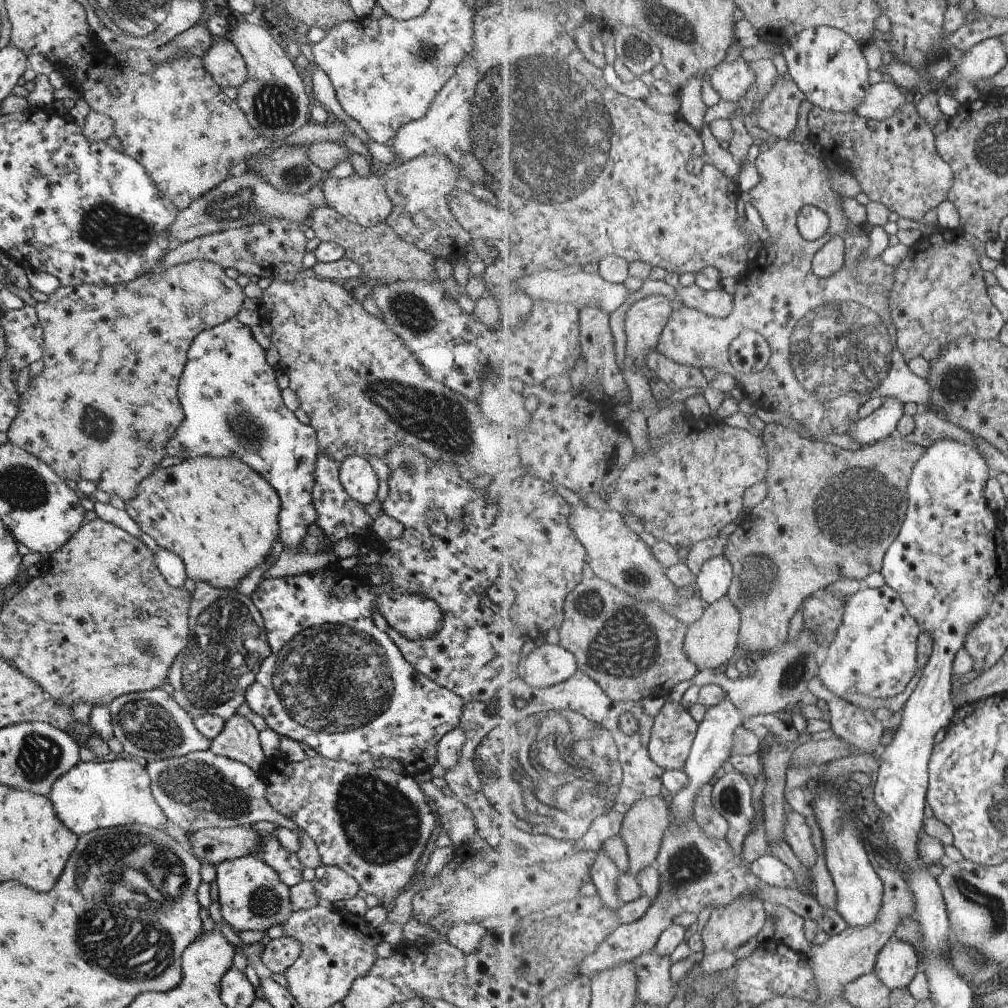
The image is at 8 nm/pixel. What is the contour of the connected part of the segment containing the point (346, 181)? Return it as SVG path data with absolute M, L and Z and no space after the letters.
M375 170L365 177L356 173L352 173L345 178L330 178L325 175L323 184L321 184L321 192L323 193L324 203L328 208L331 208L348 223L363 227L384 223L385 218L389 216L392 210L391 202L384 190L380 172L375 172Z

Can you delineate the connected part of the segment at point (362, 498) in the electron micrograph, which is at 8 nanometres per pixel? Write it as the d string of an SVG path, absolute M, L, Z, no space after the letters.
M353 454L345 458L338 468L339 482L349 498L362 506L375 500L378 478L365 458Z

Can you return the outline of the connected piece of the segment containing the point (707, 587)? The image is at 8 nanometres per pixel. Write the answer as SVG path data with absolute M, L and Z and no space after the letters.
M723 556L711 558L702 565L701 573L697 578L698 594L708 605L715 604L726 596L729 586L732 586L731 562Z

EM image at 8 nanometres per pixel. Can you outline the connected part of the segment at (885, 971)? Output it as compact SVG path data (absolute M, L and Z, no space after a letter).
M894 935L878 955L874 972L893 989L909 987L921 968L922 958L918 951Z

